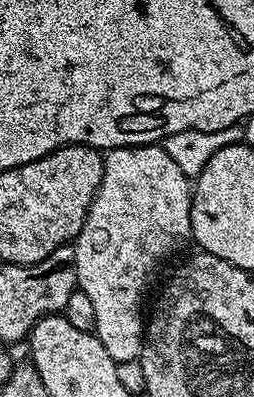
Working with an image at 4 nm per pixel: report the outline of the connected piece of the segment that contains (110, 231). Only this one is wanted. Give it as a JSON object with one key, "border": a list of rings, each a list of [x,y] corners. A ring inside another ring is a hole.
{"border":[[[162,145],[119,146],[106,151],[103,175],[93,204],[85,216],[85,224],[75,237],[75,263],[77,264],[78,289],[89,296],[96,314],[94,335],[105,344],[105,352],[116,364],[138,359],[145,337],[145,310],[143,293],[151,273],[182,244],[191,238],[192,179],[177,168],[177,163],[165,152]]]}

